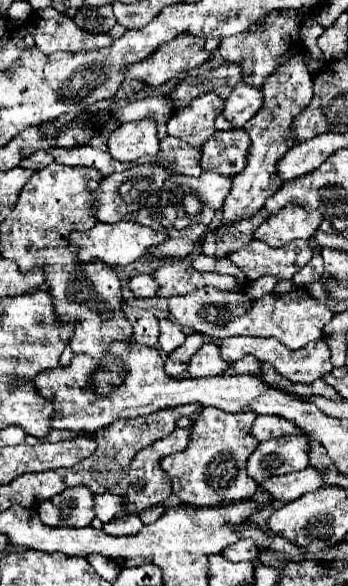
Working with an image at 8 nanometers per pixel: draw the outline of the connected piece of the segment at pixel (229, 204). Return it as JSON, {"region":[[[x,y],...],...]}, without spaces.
{"region":[[[310,53],[294,55],[294,59],[282,63],[282,67],[274,71],[274,75],[268,75],[266,83],[262,85],[264,105],[260,107],[258,115],[254,115],[254,119],[250,119],[244,127],[251,139],[248,165],[244,167],[242,173],[234,177],[232,191],[224,199],[222,223],[236,223],[256,215],[264,207],[266,199],[272,197],[282,187],[282,179],[274,175],[274,167],[278,165],[278,159],[282,159],[282,155],[286,155],[286,151],[298,143],[296,139],[294,143],[290,143],[292,119],[298,113],[302,113],[312,99],[312,75],[308,71],[308,61],[310,61]]]}

